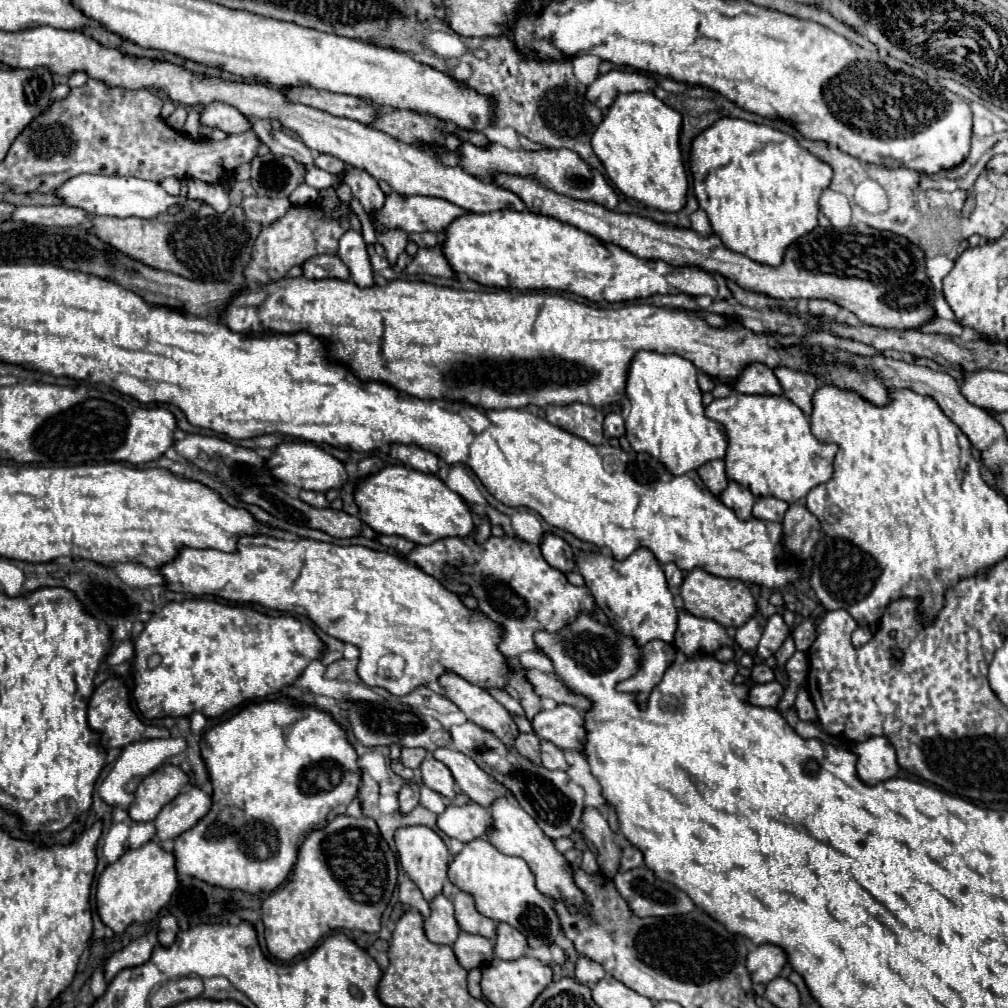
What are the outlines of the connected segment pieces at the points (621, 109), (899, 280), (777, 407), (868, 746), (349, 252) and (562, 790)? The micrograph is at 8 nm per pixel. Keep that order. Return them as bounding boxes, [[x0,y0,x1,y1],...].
[[592,92,688,212],[496,180,934,330],[706,392,838,504],[852,736,898,784],[338,230,374,288],[450,722,584,840]]

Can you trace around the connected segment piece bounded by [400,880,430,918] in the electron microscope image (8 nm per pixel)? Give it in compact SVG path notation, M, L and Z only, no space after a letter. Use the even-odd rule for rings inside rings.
M406 880L400 884L400 900L412 908L416 908L424 918L430 916L430 904L424 900L422 892L418 890L418 886L412 880Z

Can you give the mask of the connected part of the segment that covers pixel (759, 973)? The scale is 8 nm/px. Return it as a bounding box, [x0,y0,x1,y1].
[746,944,788,984]

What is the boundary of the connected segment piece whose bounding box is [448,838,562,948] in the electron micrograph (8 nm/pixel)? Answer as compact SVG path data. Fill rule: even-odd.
M476 838L468 842L464 850L452 858L448 878L460 890L470 892L474 896L480 914L496 922L506 922L518 932L522 932L528 940L528 948L550 946L562 934L562 924L552 906L552 900L536 888L530 866L522 858L502 854L486 838Z

